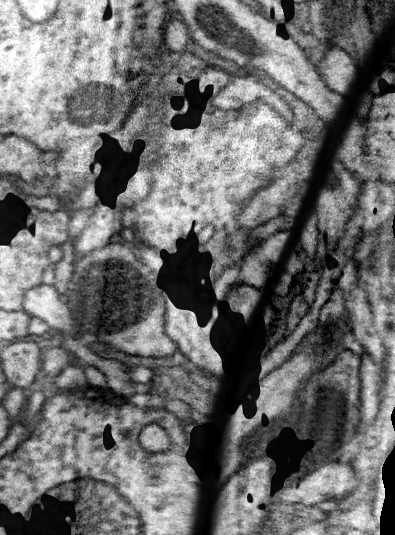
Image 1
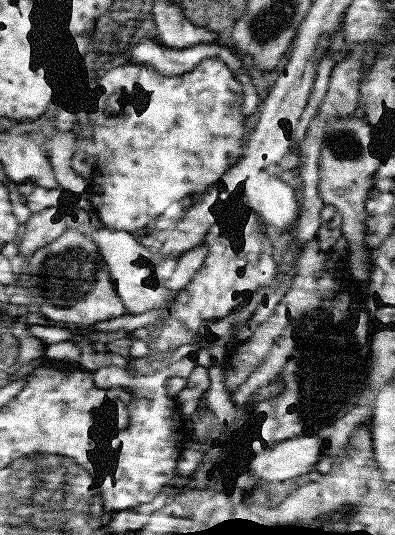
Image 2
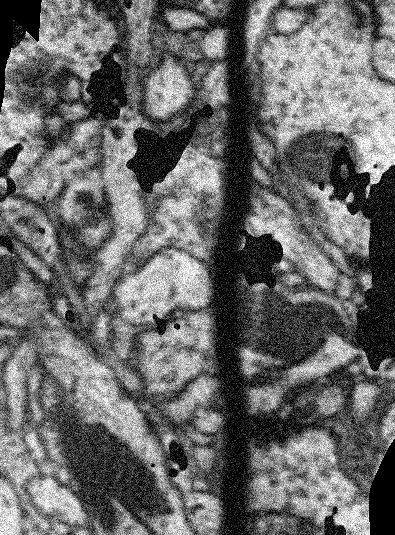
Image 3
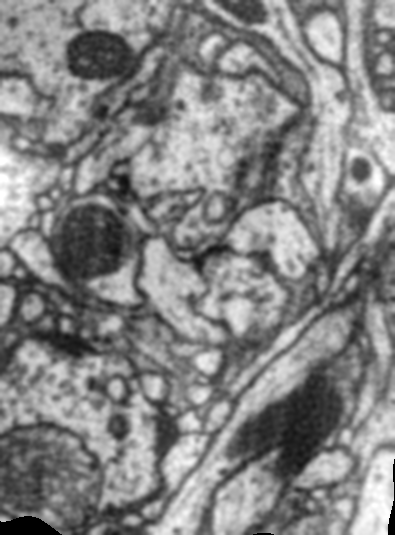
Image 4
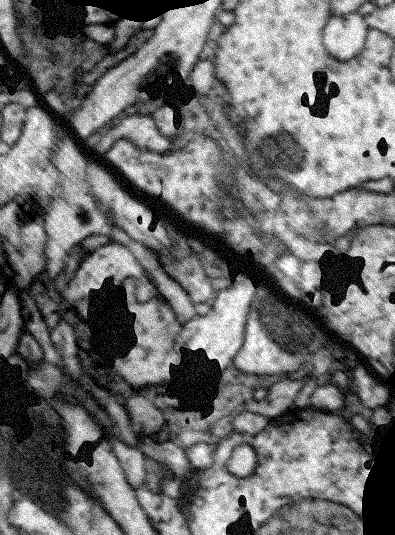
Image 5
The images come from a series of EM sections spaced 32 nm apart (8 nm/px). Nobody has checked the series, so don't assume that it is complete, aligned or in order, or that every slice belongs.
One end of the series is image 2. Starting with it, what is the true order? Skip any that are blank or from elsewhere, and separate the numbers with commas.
2, 5, 1, 4, 3

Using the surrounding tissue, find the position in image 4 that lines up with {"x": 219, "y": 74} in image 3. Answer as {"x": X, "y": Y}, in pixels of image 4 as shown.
{"x": 277, "y": 5}

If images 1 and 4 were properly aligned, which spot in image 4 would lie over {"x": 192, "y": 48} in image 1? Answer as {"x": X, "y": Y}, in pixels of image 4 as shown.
{"x": 197, "y": 6}

